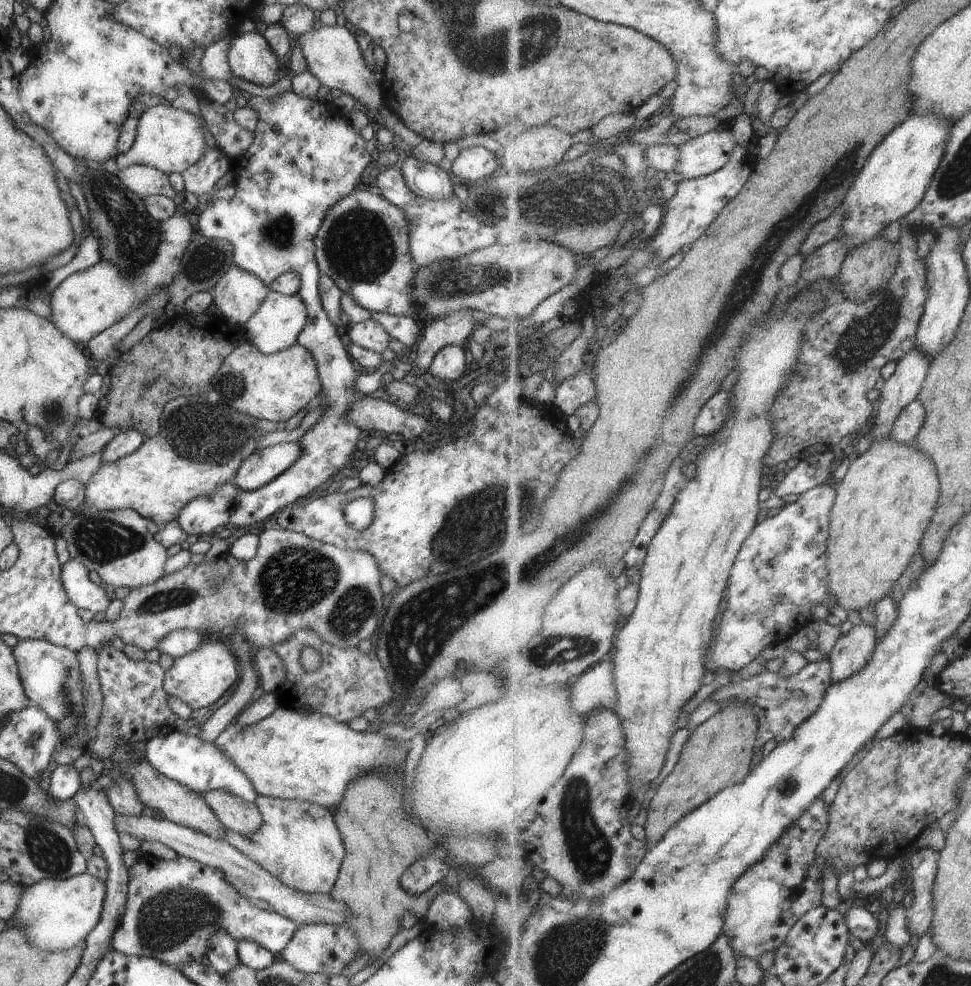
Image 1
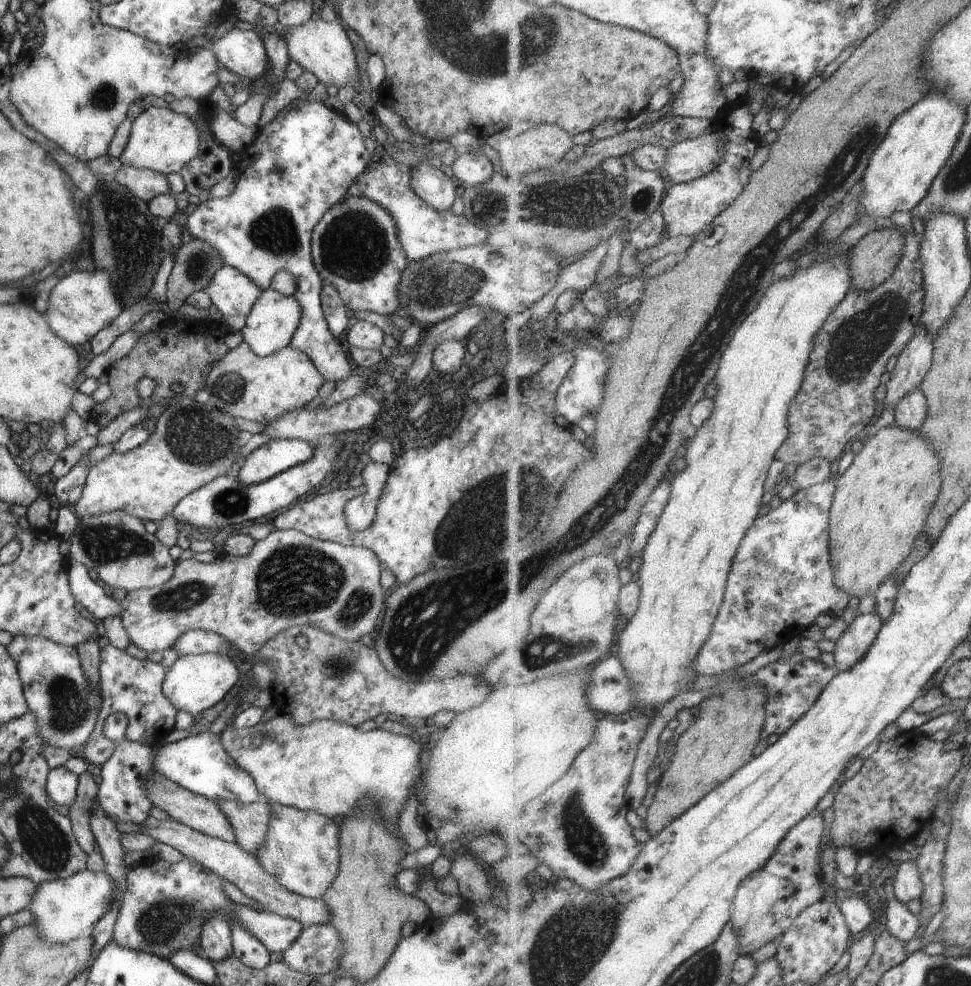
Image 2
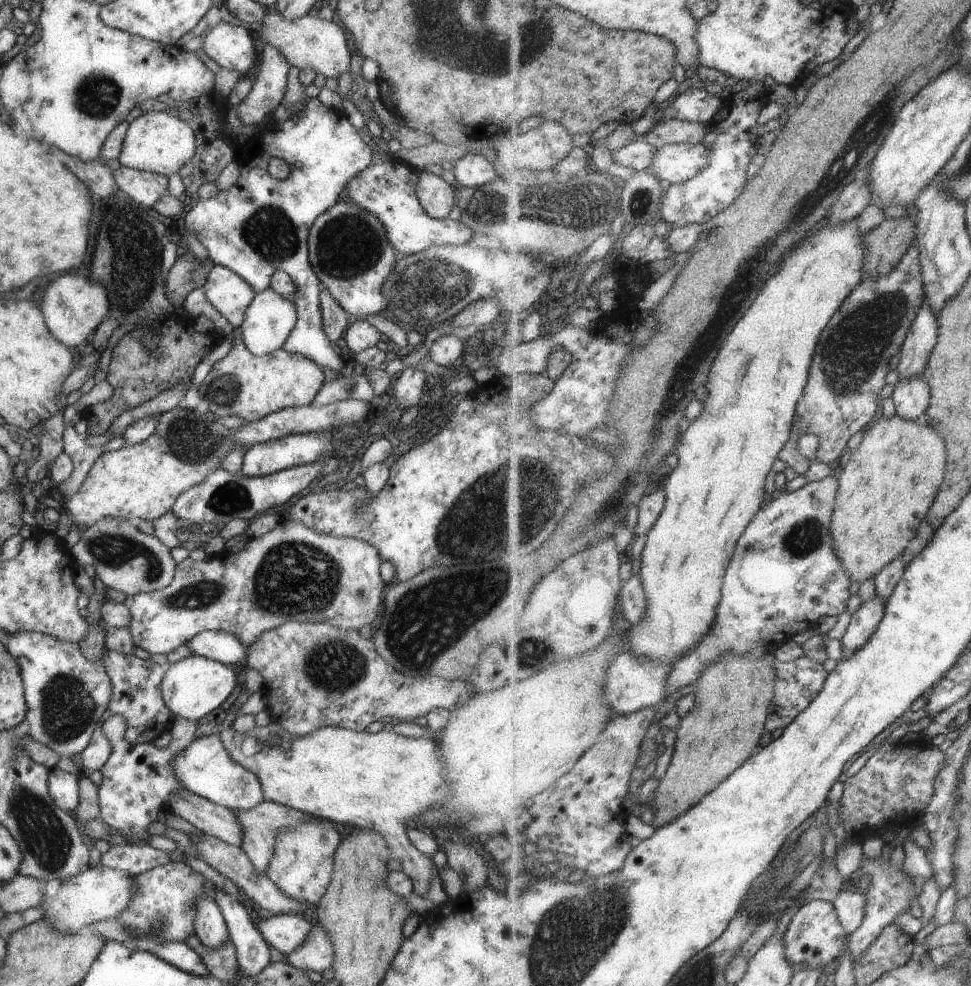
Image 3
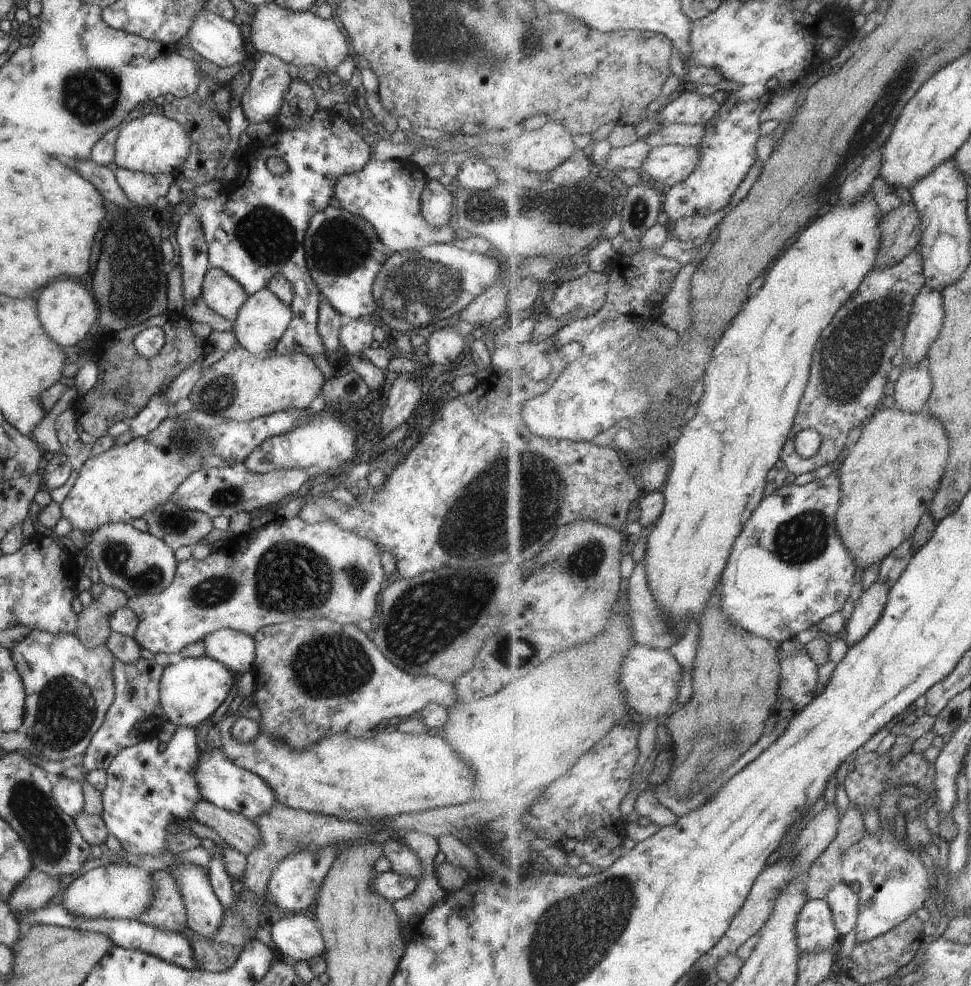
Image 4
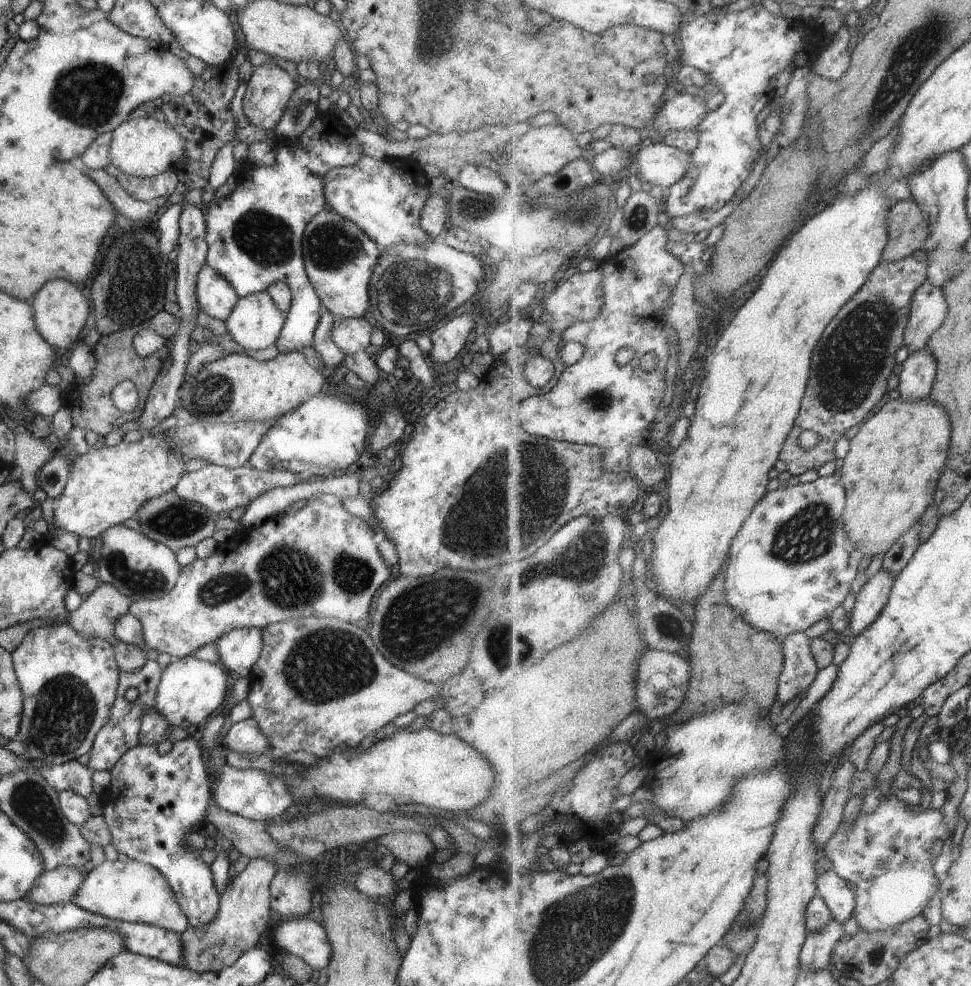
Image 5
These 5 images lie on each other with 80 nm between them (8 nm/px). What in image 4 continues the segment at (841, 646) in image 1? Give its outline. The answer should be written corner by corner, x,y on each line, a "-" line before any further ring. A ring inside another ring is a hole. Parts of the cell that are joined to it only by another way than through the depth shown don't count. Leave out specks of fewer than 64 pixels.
877,581
867,592
863,592
854,604
854,610
847,626
848,647
861,642
881,620
889,600
887,585

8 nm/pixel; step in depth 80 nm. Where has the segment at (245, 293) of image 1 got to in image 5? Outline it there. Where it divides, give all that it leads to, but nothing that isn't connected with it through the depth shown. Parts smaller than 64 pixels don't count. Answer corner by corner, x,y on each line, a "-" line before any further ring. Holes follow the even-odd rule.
203,264
195,278
195,300
199,311
213,319
225,321
238,297
215,270

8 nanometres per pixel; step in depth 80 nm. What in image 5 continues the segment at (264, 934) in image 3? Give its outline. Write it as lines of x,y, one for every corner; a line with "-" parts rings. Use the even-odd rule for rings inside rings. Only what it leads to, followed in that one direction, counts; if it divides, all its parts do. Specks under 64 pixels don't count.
307,917
291,918
281,922
275,930
275,942
278,950
288,951
289,954
301,958
311,970
321,970
329,964
331,944
327,940
327,934
320,923
315,923

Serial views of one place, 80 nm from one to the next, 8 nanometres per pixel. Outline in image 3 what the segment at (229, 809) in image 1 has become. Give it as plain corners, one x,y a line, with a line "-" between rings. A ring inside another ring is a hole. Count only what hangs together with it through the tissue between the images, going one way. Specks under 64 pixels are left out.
265,800
247,810
231,810
242,829
240,847
252,862
253,868
261,874
264,874
267,861
271,858
276,832
280,828
315,819
308,814

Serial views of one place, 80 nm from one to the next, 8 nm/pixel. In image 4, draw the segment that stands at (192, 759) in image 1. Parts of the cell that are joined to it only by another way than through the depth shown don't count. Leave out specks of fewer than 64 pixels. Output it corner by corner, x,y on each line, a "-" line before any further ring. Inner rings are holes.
221,747
200,751
192,775
196,780
201,798
208,800
216,807
238,812
251,820
254,816
263,814
270,806
277,803
271,785
247,769
235,766
225,756

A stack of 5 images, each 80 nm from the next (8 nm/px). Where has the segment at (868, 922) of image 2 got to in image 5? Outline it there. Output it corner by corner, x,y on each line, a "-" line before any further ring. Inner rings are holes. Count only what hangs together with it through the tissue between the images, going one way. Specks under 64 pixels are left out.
835,870
825,873
816,881
818,895
831,909
835,921
845,926
856,914
857,900
854,890

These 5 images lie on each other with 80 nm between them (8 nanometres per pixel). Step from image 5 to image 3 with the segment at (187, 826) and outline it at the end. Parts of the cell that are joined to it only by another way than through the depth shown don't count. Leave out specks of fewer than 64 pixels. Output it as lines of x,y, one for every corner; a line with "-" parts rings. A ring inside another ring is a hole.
175,717
169,728
171,739
166,748
158,749
153,743
128,743
124,738
111,744
112,749
99,772
102,783
98,786
99,817
111,829
134,844
150,837
145,829
156,820
159,812
169,811
168,796
183,787
172,774
170,762
194,739
195,722
-
209,897
196,899
194,911
194,934
205,949
218,949
228,938
228,930
217,903

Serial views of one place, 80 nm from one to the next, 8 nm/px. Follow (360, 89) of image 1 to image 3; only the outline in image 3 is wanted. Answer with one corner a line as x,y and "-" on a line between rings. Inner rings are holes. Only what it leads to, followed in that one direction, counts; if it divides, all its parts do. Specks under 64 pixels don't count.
269,6
259,25
262,42
280,50
289,66
309,69
325,78
331,77
337,80
343,73
349,72
350,54
345,43
345,35
335,22
319,19
314,12
293,20
285,20
274,6

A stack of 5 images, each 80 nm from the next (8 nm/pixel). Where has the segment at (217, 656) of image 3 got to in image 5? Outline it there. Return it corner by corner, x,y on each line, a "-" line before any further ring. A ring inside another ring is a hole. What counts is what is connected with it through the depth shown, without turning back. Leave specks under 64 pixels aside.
254,627
231,630
213,642
225,669
248,677
261,654
261,632

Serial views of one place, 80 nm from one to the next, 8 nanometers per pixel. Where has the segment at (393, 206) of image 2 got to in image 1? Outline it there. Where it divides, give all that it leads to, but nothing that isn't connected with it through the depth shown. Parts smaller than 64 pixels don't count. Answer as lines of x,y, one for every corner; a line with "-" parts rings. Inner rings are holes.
387,167
381,170
375,180
375,186
385,200
397,206
406,216
408,227
408,245
415,267
429,267
431,263
447,259
457,259
471,251
482,249
496,243
498,232
495,225
485,224
471,216
453,193
439,200
429,200
413,194
405,186
401,171

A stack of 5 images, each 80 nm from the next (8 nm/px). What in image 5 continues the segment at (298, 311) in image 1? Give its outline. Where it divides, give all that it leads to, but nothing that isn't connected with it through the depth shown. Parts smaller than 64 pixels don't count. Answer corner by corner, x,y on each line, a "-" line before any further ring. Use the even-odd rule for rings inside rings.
263,291
238,298
235,307
229,312
224,322
227,334
237,345
245,350
258,351
266,349
277,341
279,332
287,322
287,315
282,315
269,294

